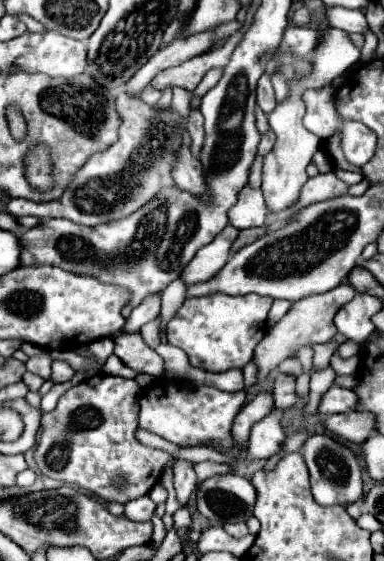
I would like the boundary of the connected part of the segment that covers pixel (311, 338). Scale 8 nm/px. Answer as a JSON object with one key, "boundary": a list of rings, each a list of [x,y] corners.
{"boundary":[[[339,284],[335,290],[323,292],[323,294],[313,294],[311,298],[301,298],[299,302],[295,302],[291,306],[291,310],[275,324],[271,326],[263,340],[257,344],[255,348],[255,362],[259,366],[259,380],[257,384],[261,386],[261,382],[267,378],[267,374],[271,374],[279,362],[283,362],[285,358],[289,358],[297,348],[301,346],[309,346],[309,344],[323,344],[329,342],[337,330],[333,324],[333,316],[337,314],[337,310],[347,304],[351,298],[355,298],[355,288],[349,284]]]}

